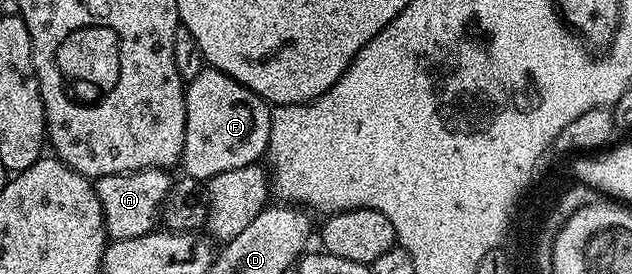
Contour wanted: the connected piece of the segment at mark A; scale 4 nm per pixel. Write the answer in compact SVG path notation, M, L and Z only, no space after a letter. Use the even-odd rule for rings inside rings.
M138 170L132 174L114 174L94 179L95 194L103 205L103 225L112 239L129 240L156 229L163 201L171 190L172 175L165 170Z

